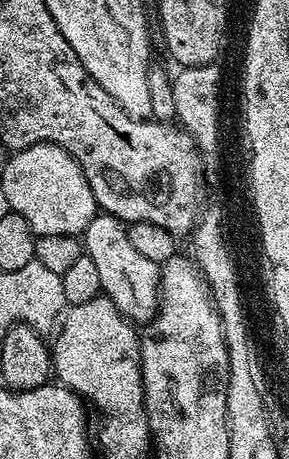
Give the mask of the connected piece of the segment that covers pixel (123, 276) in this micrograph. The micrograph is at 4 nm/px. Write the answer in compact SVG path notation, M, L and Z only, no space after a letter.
M103 211L97 212L82 234L83 252L96 264L102 279L102 293L115 309L133 323L147 323L156 316L160 305L161 266L138 255L130 244L125 222Z

